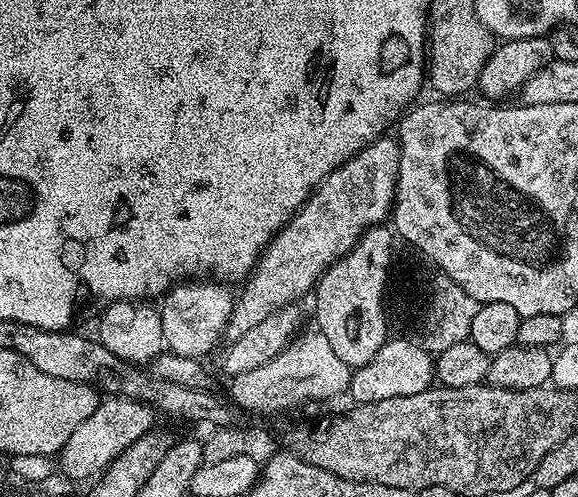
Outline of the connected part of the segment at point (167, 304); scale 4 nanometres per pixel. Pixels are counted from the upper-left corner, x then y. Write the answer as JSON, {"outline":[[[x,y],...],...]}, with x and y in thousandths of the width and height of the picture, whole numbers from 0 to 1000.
{"outline":[[[315,565],[285,588],[275,610],[275,624],[285,696],[298,712],[310,718],[324,718],[325,722],[353,724],[356,720],[355,712],[375,688],[384,688],[407,608],[405,588],[396,588],[389,577],[394,575],[382,565]]]}

